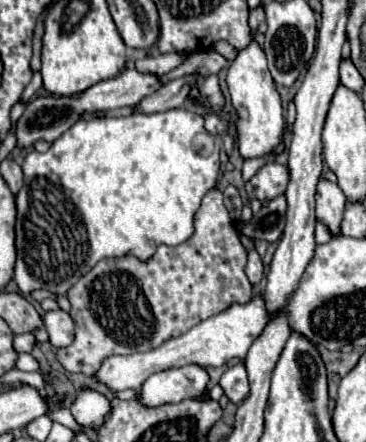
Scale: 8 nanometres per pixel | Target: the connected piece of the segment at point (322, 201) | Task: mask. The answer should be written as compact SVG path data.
M321 179L317 185L315 201L317 201L317 221L323 223L333 237L339 235L343 213L345 213L345 203L347 203L343 191L335 183Z

